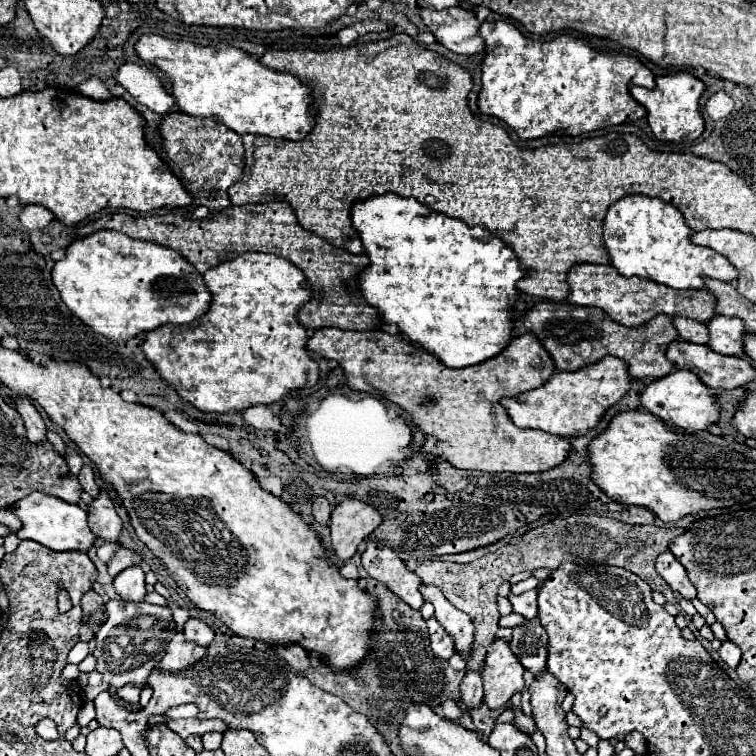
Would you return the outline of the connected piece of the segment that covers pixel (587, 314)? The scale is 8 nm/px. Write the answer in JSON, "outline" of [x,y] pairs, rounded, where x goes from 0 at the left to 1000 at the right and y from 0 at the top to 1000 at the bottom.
{"outline":[[[710,401],[689,419],[692,430],[713,446],[724,467],[729,470],[737,491],[761,491],[771,483],[787,480],[798,470],[811,470],[824,475],[832,483],[835,499],[872,501],[888,493],[893,485],[880,472],[880,462],[888,451],[896,448],[893,433],[888,430],[885,417],[866,417],[861,425],[845,433],[824,433],[806,422],[806,417],[790,406],[763,406],[755,401]]]}

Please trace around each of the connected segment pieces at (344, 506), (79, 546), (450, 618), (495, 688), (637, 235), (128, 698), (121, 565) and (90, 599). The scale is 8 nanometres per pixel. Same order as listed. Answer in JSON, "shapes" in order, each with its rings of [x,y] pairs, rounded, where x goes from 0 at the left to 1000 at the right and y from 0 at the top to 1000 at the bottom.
{"shapes":[[[[456,660],[438,679],[438,721],[446,739],[459,742],[470,734],[472,721],[501,694],[504,684],[488,668],[472,660]]],[[[44,649],[28,663],[20,663],[15,676],[28,689],[28,700],[17,702],[25,713],[49,716],[70,729],[115,729],[126,718],[126,708],[115,694],[115,679],[104,668],[94,668],[78,657]]],[[[557,774],[557,784],[565,795],[573,798],[575,803],[575,816],[578,821],[591,832],[591,837],[597,840],[597,845],[602,848],[602,858],[604,864],[620,874],[623,872],[623,853],[626,853],[626,837],[628,837],[628,827],[626,819],[615,811],[607,808],[602,800],[597,800],[589,787],[570,774]]],[[[655,845],[644,856],[642,882],[636,888],[642,906],[642,930],[649,938],[665,935],[673,930],[681,914],[692,911],[692,880],[681,869],[671,845]]],[[[829,258],[806,274],[798,290],[798,319],[808,351],[827,366],[843,364],[890,382],[930,382],[930,366],[970,372],[975,356],[948,332],[914,321],[914,303],[888,269],[853,258]]],[[[163,909],[163,911],[155,914],[155,919],[171,933],[181,933],[184,930],[184,917],[187,917],[187,911],[179,911],[179,909]]],[[[157,724],[155,734],[142,745],[142,750],[144,750],[144,761],[152,763],[152,761],[160,758],[163,753],[176,750],[176,747],[184,747],[184,745],[187,745],[187,734],[184,734],[184,731],[173,729],[173,726],[165,726],[165,724]]],[[[123,779],[115,782],[107,792],[107,806],[110,806],[110,819],[107,819],[107,848],[123,848],[128,835],[136,829],[142,821],[142,806],[139,795],[131,784]]]]}

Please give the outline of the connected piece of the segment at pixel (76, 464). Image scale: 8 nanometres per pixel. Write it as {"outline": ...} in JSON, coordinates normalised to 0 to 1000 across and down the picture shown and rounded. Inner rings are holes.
{"outline":[[[89,591],[89,615],[91,615],[91,620],[94,620],[94,626],[102,631],[104,628],[104,623],[107,623],[107,618],[110,618],[110,607],[104,604],[104,599],[102,597],[97,597],[97,594],[91,594]]]}

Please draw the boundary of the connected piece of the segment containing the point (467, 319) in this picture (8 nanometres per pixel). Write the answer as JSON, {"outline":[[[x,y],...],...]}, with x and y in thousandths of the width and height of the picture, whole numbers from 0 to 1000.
{"outline":[[[493,258],[464,274],[464,292],[475,308],[488,351],[475,361],[475,385],[501,411],[507,427],[520,427],[544,451],[557,454],[591,485],[620,485],[663,467],[676,451],[673,406],[684,396],[681,374],[694,364],[681,335],[642,300],[620,300],[607,290],[581,284],[549,263]]]}

